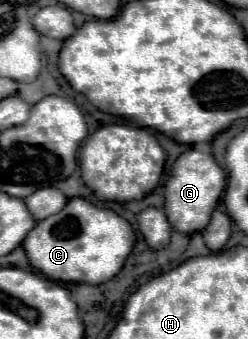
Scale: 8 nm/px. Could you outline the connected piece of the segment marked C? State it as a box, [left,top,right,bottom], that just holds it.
[22,198,136,284]

